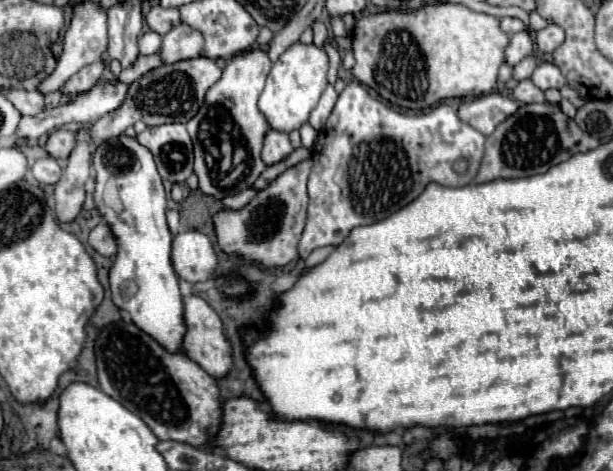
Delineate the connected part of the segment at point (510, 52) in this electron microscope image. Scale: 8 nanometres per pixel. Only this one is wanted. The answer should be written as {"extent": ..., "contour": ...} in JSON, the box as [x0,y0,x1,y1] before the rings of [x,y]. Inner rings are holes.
{"extent":[505,31,533,65],"contour":[[[521,31],[521,33],[515,33],[505,49],[505,63],[507,65],[517,65],[519,61],[523,61],[525,57],[529,57],[533,51],[533,39],[527,31]]]}

